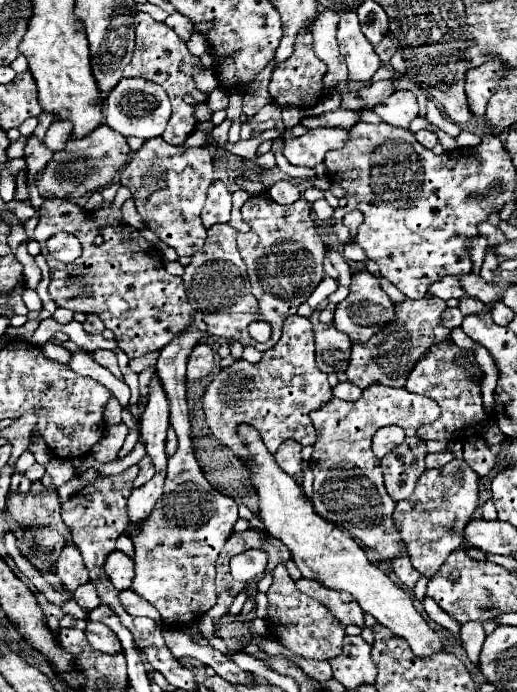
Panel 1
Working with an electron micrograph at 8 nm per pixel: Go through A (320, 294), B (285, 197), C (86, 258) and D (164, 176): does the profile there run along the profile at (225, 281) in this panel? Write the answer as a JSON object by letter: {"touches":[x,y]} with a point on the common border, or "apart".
{"A":"apart","B":"apart","C":{"touches":[187,299]},"D":{"touches":[201,245]}}

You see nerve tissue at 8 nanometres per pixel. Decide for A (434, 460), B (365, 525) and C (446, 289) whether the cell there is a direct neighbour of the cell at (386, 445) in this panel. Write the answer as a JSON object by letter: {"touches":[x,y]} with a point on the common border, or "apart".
{"A":"apart","B":{"touches":[374,434]},"C":"apart"}

